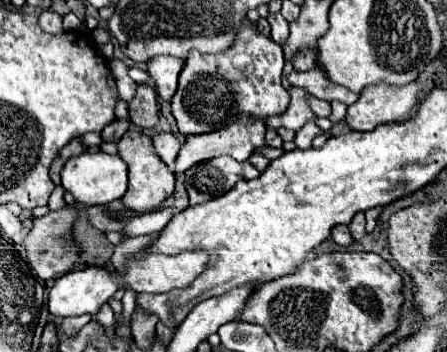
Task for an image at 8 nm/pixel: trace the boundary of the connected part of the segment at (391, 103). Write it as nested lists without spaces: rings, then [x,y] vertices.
[[[420,81],[402,87],[370,85],[360,93],[360,99],[348,107],[346,123],[354,131],[372,131],[384,123],[400,123],[418,103],[418,91],[422,91]]]

